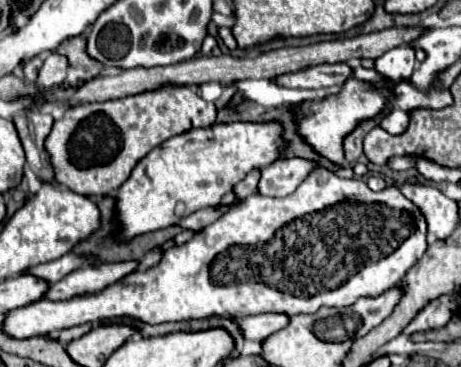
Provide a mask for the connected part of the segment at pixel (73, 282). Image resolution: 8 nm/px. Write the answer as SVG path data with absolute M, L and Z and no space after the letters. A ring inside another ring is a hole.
M137 261L113 263L113 265L101 265L101 267L81 267L65 275L61 281L49 285L45 297L51 301L65 301L69 297L95 293L119 281L121 277L125 277L135 269L137 269Z

